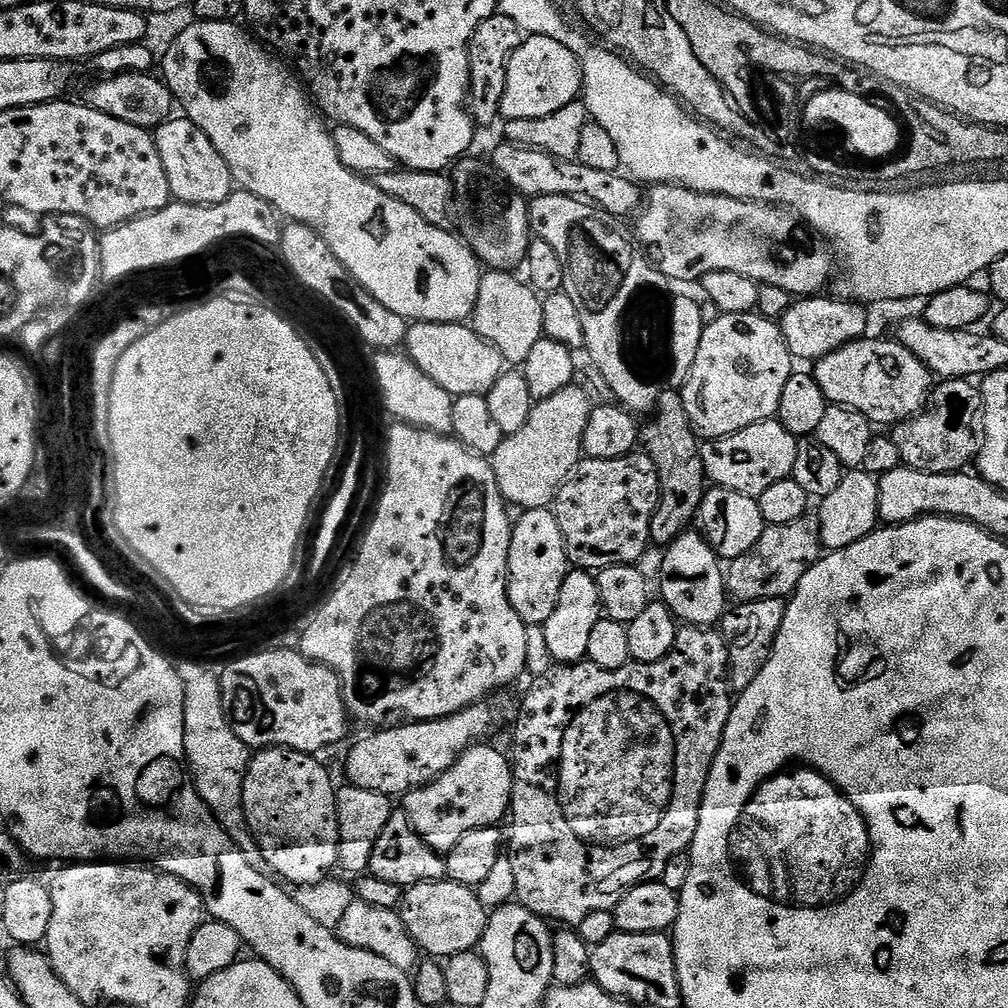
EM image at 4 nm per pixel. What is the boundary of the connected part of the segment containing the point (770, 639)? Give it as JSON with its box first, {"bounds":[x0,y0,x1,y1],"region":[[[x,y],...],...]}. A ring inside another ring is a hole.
{"bounds":[722,599,788,694],"region":[[[783,599],[755,600],[749,604],[740,604],[736,609],[725,611],[722,617],[722,635],[728,648],[728,687],[733,693],[739,694],[762,674],[762,666],[776,645],[778,630],[782,630],[784,615],[788,609]]]}

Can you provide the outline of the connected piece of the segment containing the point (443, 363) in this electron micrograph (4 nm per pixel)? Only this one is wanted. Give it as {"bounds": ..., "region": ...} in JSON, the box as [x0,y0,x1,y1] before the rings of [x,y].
{"bounds":[406,322,506,398],"region":[[[442,322],[409,323],[406,355],[413,360],[442,390],[446,390],[453,398],[466,394],[487,396],[490,386],[498,382],[498,378],[506,370],[506,361],[494,346],[490,346],[467,323],[443,324]]]}

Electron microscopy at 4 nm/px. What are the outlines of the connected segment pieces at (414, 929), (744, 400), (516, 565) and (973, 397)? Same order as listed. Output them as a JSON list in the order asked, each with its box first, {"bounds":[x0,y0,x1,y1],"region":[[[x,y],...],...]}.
[{"bounds":[398,878,490,958],"region":[[[447,878],[422,882],[407,889],[398,911],[417,949],[432,958],[447,958],[479,949],[490,915],[473,889]]]},{"bounds":[680,312,794,441],"region":[[[756,312],[721,314],[718,322],[704,326],[702,342],[698,342],[698,354],[694,358],[694,367],[680,392],[686,406],[686,418],[690,418],[690,426],[701,441],[726,438],[730,434],[738,434],[738,430],[746,430],[746,426],[771,420],[776,416],[782,402],[782,390],[792,377],[793,371],[794,357],[786,346],[777,321],[767,320]]]},{"bounds":[508,507,569,626],"region":[[[551,507],[527,509],[522,522],[512,526],[508,559],[508,597],[525,624],[543,626],[546,618],[554,614],[558,594],[562,594],[562,582],[569,570],[568,551],[555,511]]]},{"bounds":[890,380,984,474],"region":[[[945,380],[937,383],[924,411],[891,429],[890,435],[894,446],[898,446],[903,467],[922,470],[926,474],[950,474],[965,471],[975,461],[982,443],[978,429],[982,424],[984,397],[981,389],[974,385],[972,380]]]}]

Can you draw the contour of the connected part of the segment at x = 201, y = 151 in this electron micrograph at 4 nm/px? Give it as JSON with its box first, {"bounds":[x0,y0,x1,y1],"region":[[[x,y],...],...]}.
{"bounds":[154,118,234,205],"region":[[[169,118],[164,123],[157,123],[154,128],[158,154],[162,154],[166,178],[170,178],[172,200],[196,205],[222,202],[234,191],[230,166],[226,166],[222,154],[214,150],[214,142],[210,142],[210,138],[206,138],[192,120],[179,119]]]}

